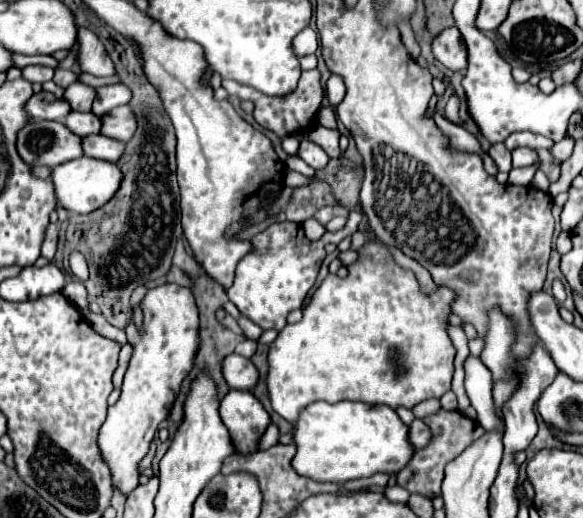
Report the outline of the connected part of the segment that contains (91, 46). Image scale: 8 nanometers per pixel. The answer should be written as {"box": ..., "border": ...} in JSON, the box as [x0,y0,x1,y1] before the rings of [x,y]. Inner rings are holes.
{"box":[78,26,114,76],"border":[[[78,26],[78,64],[82,72],[88,72],[92,76],[114,76],[114,64],[110,56],[104,50],[104,44],[98,40],[98,36],[88,30]]]}

